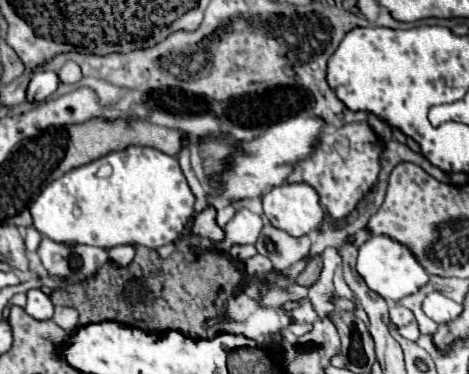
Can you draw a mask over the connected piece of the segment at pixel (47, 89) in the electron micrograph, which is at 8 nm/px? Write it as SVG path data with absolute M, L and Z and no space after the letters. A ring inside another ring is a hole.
M40 70L34 74L34 78L30 80L28 86L28 100L30 102L44 102L48 96L52 96L56 92L60 84L60 78L56 72L52 70Z

